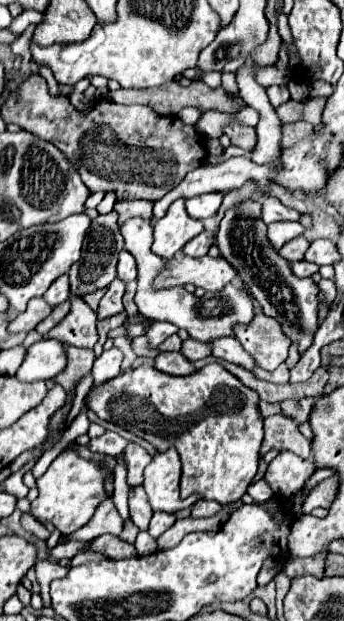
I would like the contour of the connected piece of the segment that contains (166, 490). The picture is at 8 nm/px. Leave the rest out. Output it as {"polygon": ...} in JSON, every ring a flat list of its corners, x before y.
{"polygon":[[176,449,156,453,144,469,144,491,154,511,176,513,198,501,196,493,188,499,180,497,180,457]]}

